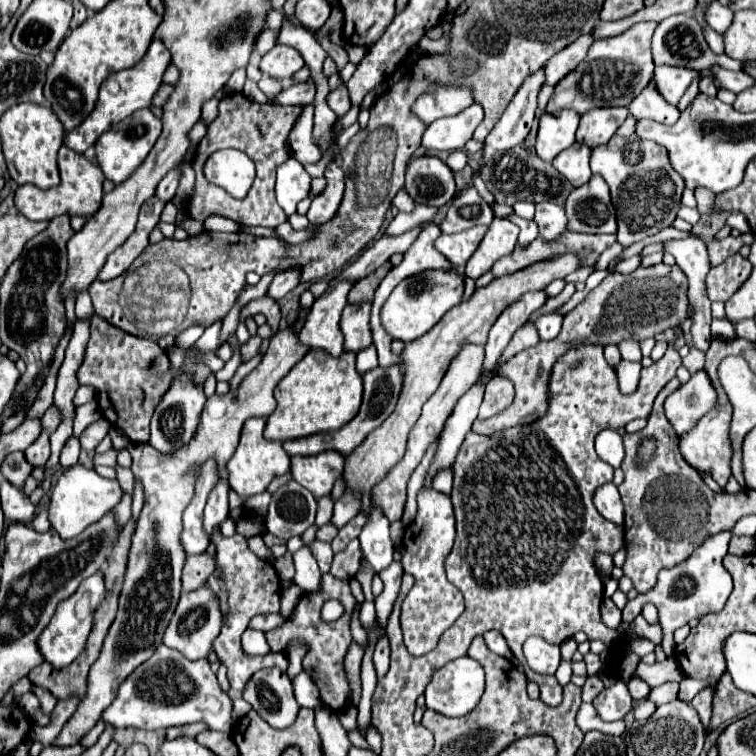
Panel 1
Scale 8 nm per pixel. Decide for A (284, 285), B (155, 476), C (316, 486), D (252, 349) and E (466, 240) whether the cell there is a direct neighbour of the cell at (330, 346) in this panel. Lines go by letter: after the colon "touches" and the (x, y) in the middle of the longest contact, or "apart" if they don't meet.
A: apart
B: touches (301, 343)
C: apart
D: apart
E: apart

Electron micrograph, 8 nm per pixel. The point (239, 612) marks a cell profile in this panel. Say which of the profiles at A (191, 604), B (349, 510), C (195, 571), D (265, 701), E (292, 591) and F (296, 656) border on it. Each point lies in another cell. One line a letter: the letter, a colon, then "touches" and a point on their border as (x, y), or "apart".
A: touches (220, 612)
B: apart
C: touches (212, 571)
D: touches (263, 668)
E: touches (279, 599)
F: touches (288, 659)

